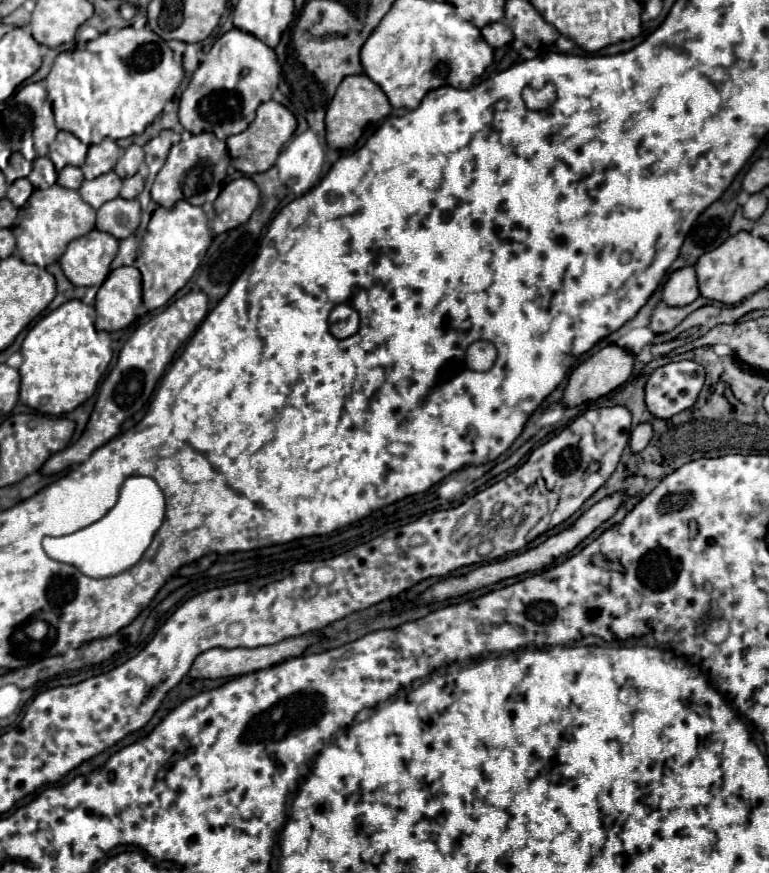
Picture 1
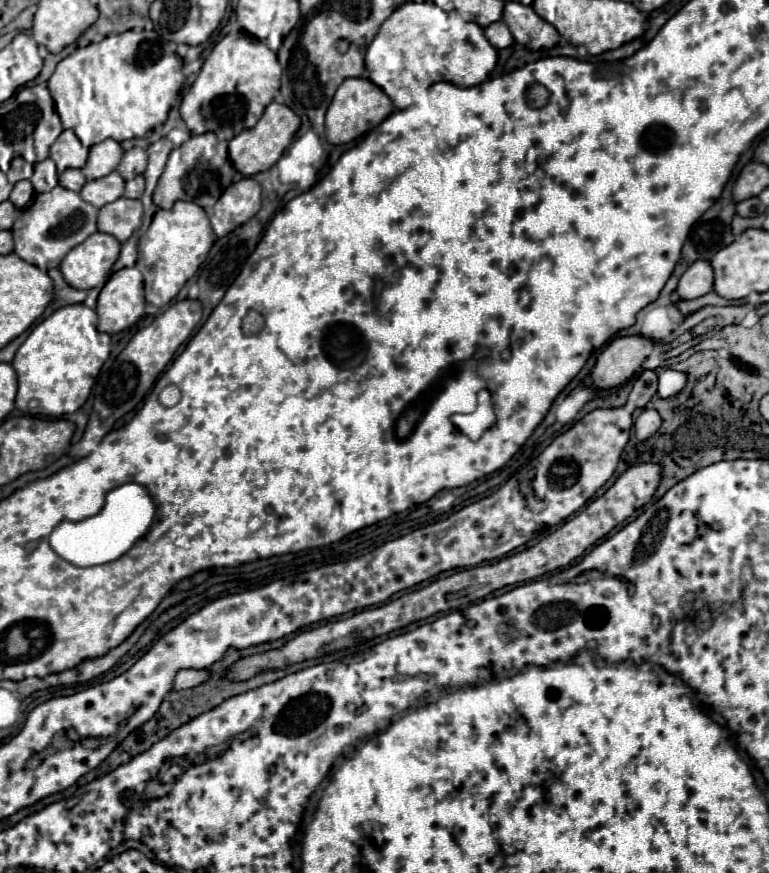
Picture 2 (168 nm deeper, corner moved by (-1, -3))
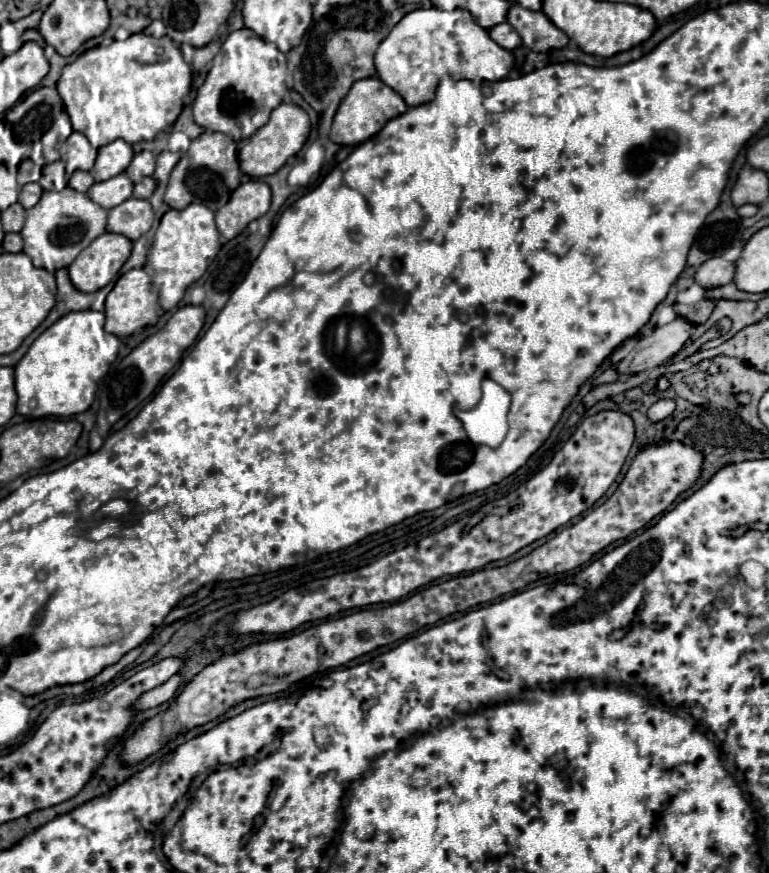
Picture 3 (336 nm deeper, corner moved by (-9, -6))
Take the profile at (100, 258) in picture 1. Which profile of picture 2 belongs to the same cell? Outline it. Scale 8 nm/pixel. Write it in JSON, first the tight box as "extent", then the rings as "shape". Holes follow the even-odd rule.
{"extent":[60,231,120,289],"shape":[[[96,231],[64,257],[60,271],[66,277],[66,283],[74,289],[102,287],[110,277],[118,253],[120,243],[108,233]]]}

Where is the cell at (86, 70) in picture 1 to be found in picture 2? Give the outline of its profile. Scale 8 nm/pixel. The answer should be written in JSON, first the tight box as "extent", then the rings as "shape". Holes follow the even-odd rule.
{"extent":[48,16,184,147],"shape":[[[139,16],[136,24],[124,33],[104,37],[100,43],[78,47],[56,65],[54,75],[48,79],[62,127],[72,129],[86,147],[104,139],[144,137],[152,127],[166,121],[172,101],[184,83],[176,43],[162,41],[154,33],[149,16]]]}

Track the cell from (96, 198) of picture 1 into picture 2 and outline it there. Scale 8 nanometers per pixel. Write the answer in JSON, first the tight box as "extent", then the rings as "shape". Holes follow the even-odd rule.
{"extent":[80,171,124,209],"shape":[[[112,171],[110,175],[102,177],[102,179],[94,179],[94,181],[86,181],[82,191],[80,191],[80,197],[84,201],[88,201],[90,205],[94,205],[96,209],[116,201],[118,197],[122,197],[124,193],[124,179]]]}

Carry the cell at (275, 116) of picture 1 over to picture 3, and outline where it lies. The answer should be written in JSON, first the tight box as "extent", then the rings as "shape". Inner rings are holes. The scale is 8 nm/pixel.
{"extent":[238,104,310,178],"shape":[[[280,104],[272,112],[270,122],[266,126],[262,126],[254,136],[238,142],[238,160],[242,172],[252,178],[262,178],[278,172],[286,164],[286,160],[304,146],[308,134],[310,134],[308,114],[296,104]]]}

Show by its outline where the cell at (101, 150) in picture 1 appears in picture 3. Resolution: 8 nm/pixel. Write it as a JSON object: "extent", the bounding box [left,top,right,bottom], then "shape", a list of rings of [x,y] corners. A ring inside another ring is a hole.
{"extent":[90,140,134,182],"shape":[[[114,140],[112,144],[106,144],[98,150],[98,158],[96,158],[96,164],[90,170],[90,174],[94,176],[96,182],[114,178],[128,168],[132,156],[134,156],[134,150],[128,142]]]}

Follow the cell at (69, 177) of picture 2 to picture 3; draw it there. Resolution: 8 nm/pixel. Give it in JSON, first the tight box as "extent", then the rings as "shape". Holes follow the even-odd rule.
{"extent":[68,172,94,192],"shape":[[[74,172],[68,182],[68,186],[78,192],[86,192],[92,184],[94,184],[94,178],[90,176],[90,172]]]}

